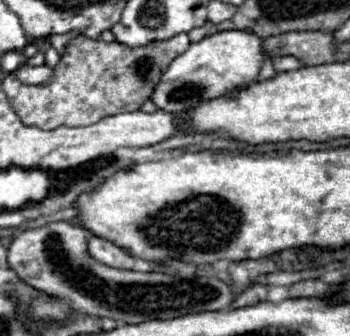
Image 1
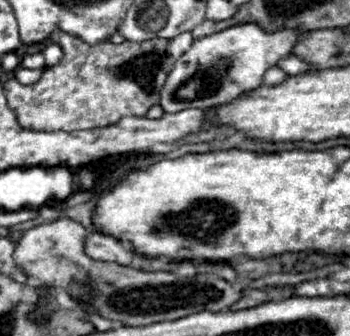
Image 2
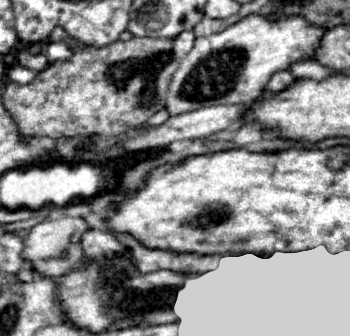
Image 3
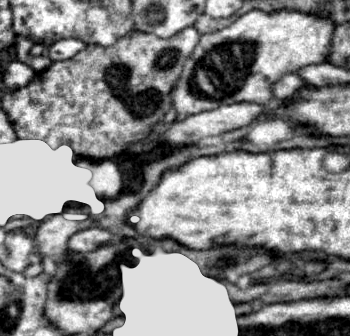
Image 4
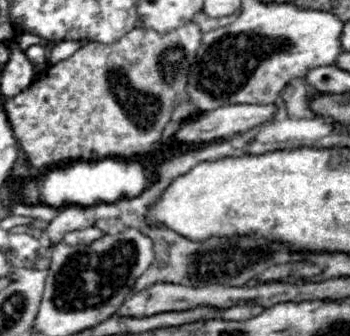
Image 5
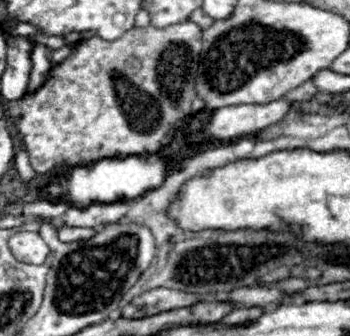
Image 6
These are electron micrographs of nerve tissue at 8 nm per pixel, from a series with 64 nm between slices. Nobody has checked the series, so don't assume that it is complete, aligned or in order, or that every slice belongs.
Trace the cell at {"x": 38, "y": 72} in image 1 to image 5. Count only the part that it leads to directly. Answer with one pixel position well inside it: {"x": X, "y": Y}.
{"x": 17, "y": 75}

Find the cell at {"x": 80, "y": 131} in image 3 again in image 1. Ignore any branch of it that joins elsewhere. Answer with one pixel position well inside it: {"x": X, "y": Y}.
{"x": 95, "y": 79}

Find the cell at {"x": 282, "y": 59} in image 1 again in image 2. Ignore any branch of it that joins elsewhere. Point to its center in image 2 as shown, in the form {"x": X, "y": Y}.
{"x": 293, "y": 66}

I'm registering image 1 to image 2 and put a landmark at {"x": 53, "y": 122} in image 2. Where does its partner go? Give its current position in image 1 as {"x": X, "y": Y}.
{"x": 53, "y": 122}

